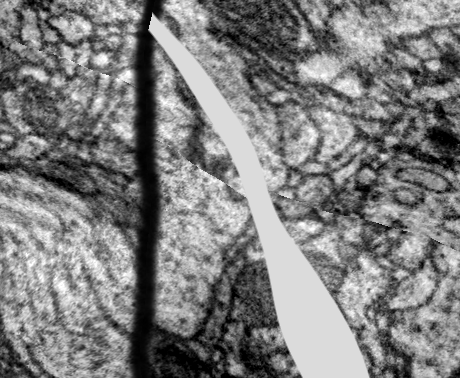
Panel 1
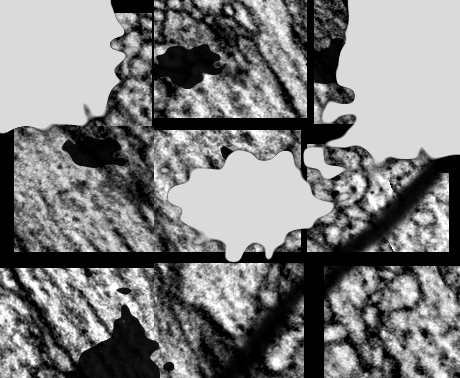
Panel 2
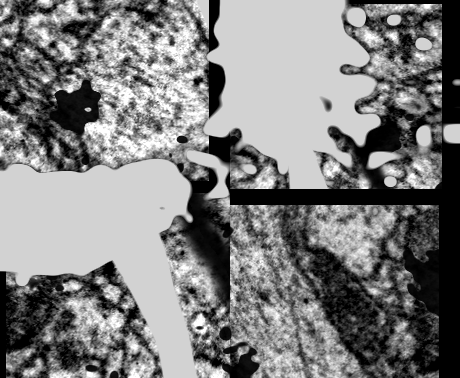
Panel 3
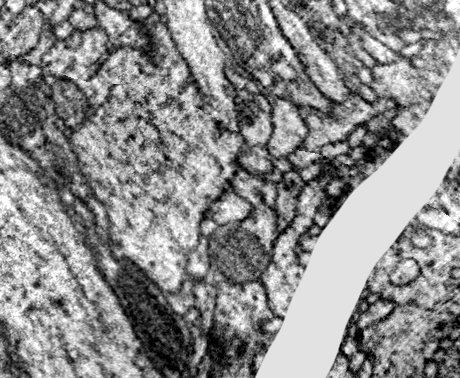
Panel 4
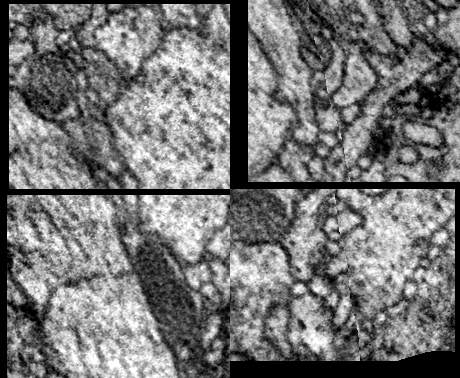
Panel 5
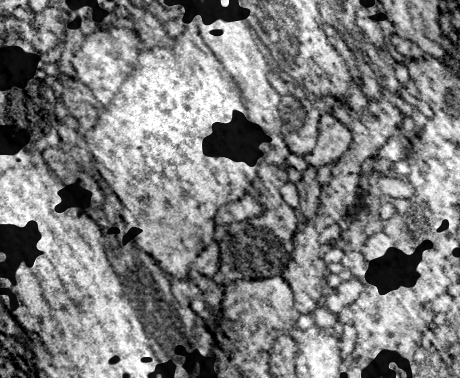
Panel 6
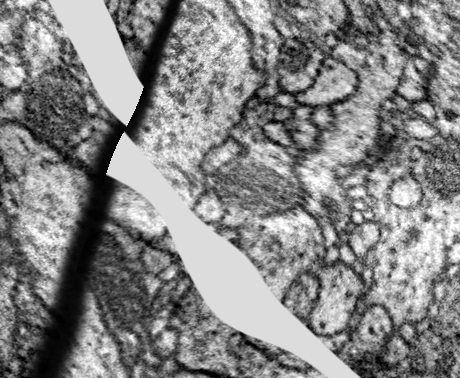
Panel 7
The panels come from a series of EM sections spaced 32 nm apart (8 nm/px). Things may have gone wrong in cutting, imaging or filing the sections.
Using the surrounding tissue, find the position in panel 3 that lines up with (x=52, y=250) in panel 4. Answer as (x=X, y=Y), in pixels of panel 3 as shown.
(x=252, y=241)

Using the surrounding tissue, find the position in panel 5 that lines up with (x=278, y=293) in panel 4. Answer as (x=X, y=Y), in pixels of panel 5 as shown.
(x=300, y=258)

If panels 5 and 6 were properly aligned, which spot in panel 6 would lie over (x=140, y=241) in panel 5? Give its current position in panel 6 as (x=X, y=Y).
(x=128, y=261)

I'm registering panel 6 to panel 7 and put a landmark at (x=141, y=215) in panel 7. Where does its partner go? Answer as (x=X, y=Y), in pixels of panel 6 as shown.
(x=167, y=249)

